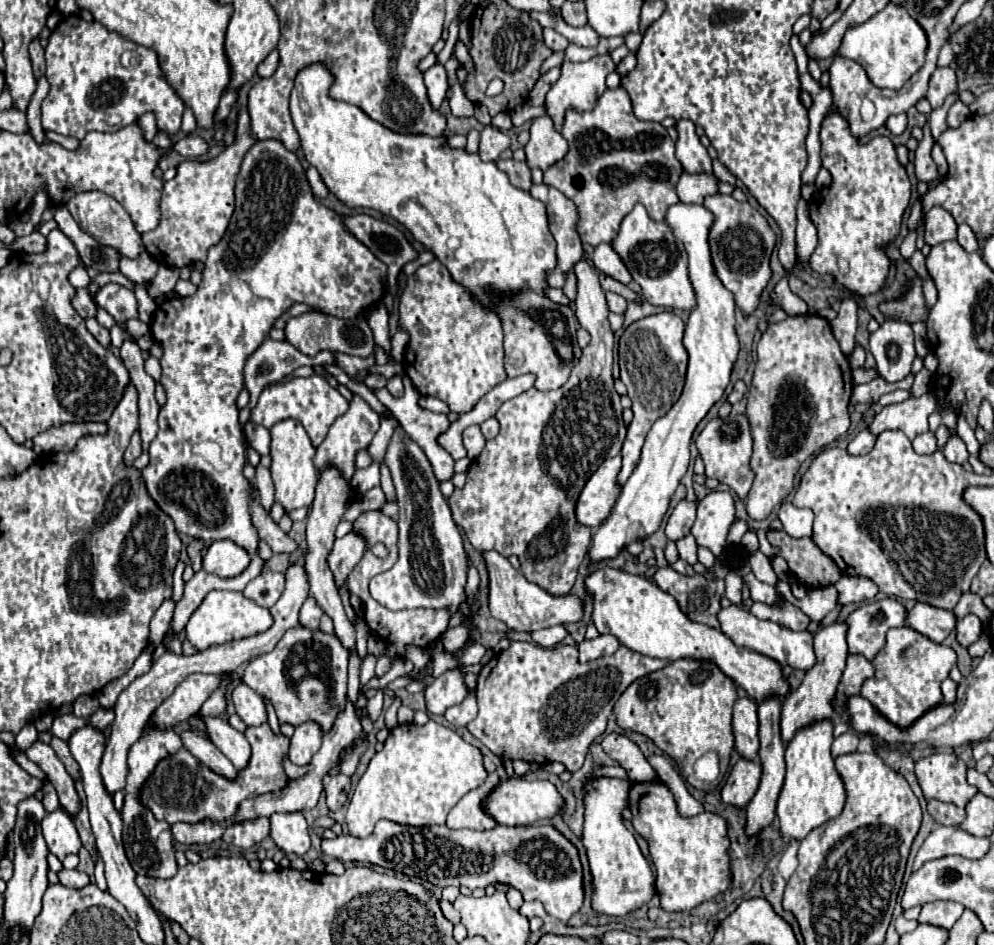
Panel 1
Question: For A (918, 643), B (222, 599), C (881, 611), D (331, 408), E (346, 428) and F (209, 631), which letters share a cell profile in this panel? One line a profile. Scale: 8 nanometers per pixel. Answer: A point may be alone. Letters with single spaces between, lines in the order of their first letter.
A
B F
C
D
E

